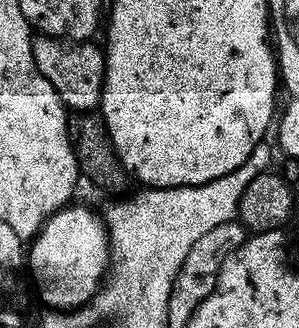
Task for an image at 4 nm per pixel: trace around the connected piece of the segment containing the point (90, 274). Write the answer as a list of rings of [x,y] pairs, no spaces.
[[[74,205],[55,212],[40,228],[28,250],[31,271],[33,268],[42,278],[52,306],[62,310],[88,304],[100,290],[112,260],[111,243],[103,219],[97,213]]]

